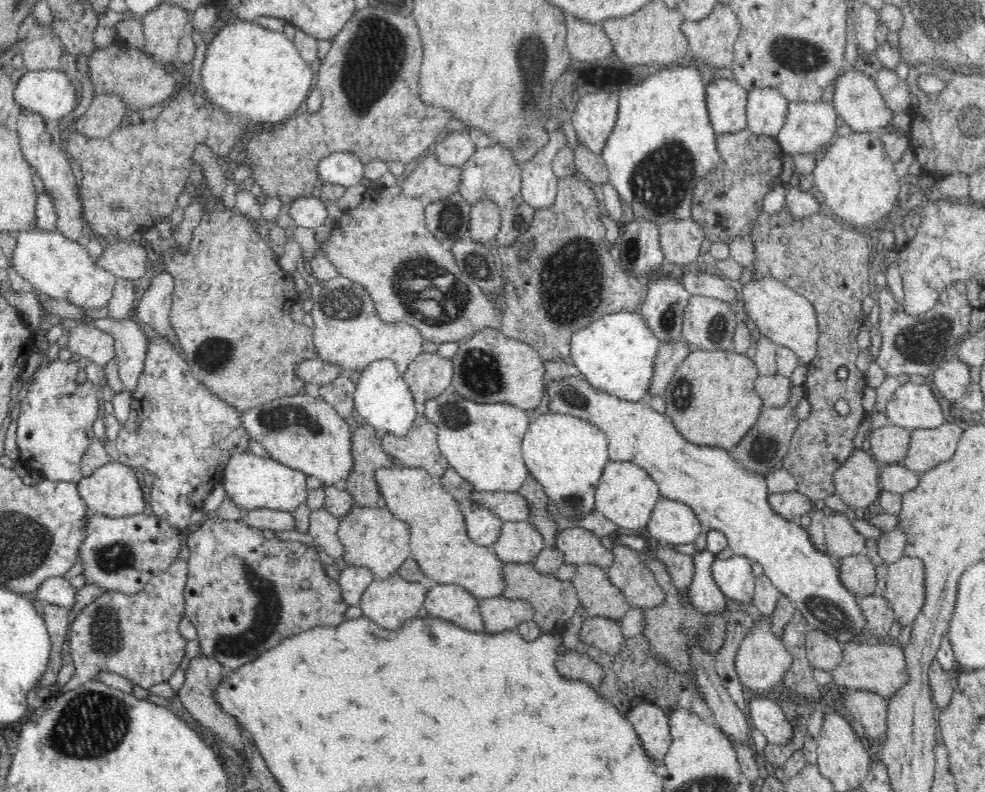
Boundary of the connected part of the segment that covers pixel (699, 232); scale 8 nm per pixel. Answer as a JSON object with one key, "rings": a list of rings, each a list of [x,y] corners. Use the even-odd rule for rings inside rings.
{"rings":[[[672,219],[658,230],[660,244],[668,268],[683,269],[698,258],[705,230],[692,219]]]}

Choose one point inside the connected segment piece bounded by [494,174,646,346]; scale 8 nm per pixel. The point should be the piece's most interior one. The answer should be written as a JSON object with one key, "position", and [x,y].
{"position":[570,274]}

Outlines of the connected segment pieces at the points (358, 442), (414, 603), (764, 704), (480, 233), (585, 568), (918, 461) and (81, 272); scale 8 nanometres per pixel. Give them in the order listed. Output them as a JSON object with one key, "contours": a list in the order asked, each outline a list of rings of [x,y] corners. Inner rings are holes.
{"contours":[[[[360,423],[350,438],[354,469],[346,484],[341,487],[352,494],[358,505],[368,507],[383,505],[375,472],[400,466],[395,464],[392,456],[384,452],[380,441],[376,437],[374,427],[363,423]]],[[[396,573],[389,575],[386,579],[375,578],[372,581],[359,602],[364,617],[368,617],[384,628],[398,628],[405,621],[423,615],[422,609],[429,592],[428,588],[424,588],[419,583],[407,582]]],[[[756,695],[752,697],[748,706],[750,710],[745,714],[748,718],[749,724],[757,728],[767,739],[770,744],[785,745],[791,743],[794,732],[791,729],[791,724],[786,718],[786,715],[781,711],[777,705],[777,701],[767,697],[767,695]]],[[[482,199],[472,204],[466,237],[476,240],[478,243],[490,245],[500,230],[501,210],[501,206],[488,199]]],[[[579,565],[572,578],[573,586],[577,591],[580,605],[586,608],[588,617],[608,617],[609,619],[620,620],[632,605],[627,597],[612,584],[606,570],[596,565]]],[[[944,422],[934,429],[910,430],[910,444],[904,468],[924,474],[951,460],[957,450],[963,429],[956,423]]],[[[24,230],[16,237],[13,255],[10,263],[24,278],[26,288],[42,295],[66,299],[80,309],[92,310],[106,307],[112,298],[118,278],[100,267],[84,245],[66,238],[58,230]]]]}

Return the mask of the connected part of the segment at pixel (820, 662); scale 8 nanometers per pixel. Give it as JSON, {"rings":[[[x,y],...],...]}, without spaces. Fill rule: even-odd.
{"rings":[[[822,630],[806,632],[804,648],[813,668],[830,672],[842,660],[842,644]]]}

